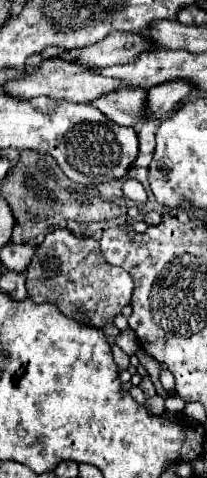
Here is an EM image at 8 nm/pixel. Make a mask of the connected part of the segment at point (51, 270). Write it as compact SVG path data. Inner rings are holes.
M56 229L36 247L26 269L26 289L34 303L50 301L66 317L100 329L104 325L112 325L114 315L130 303L134 285L132 277L122 267L106 265L94 237L76 237L68 229Z

